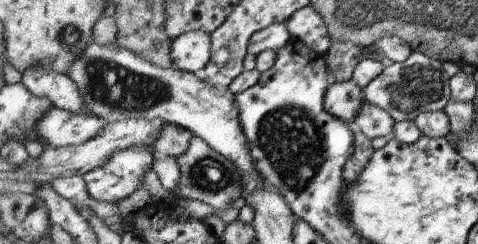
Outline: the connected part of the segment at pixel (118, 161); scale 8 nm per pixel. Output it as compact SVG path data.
M136 144L116 152L106 166L98 166L82 177L96 200L118 204L138 190L144 174L154 170L154 161L152 147Z

